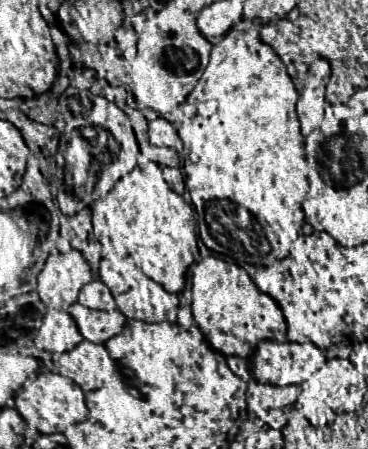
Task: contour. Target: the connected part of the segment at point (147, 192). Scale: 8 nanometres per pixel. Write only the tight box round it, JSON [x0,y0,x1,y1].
[92,164,194,292]

